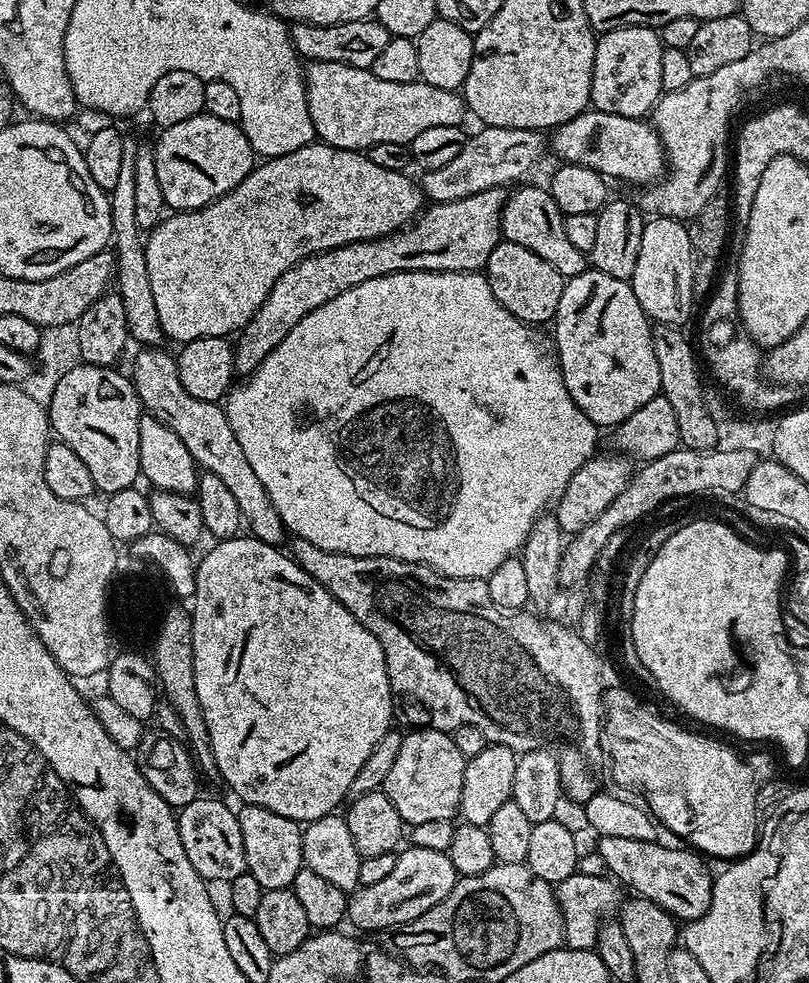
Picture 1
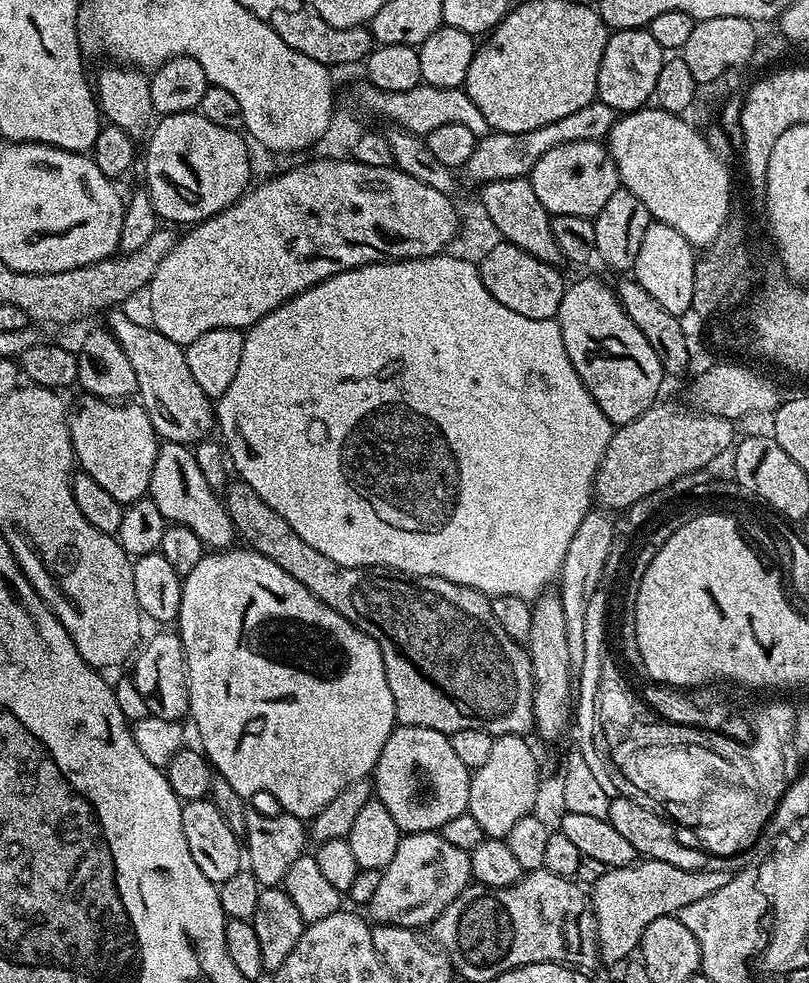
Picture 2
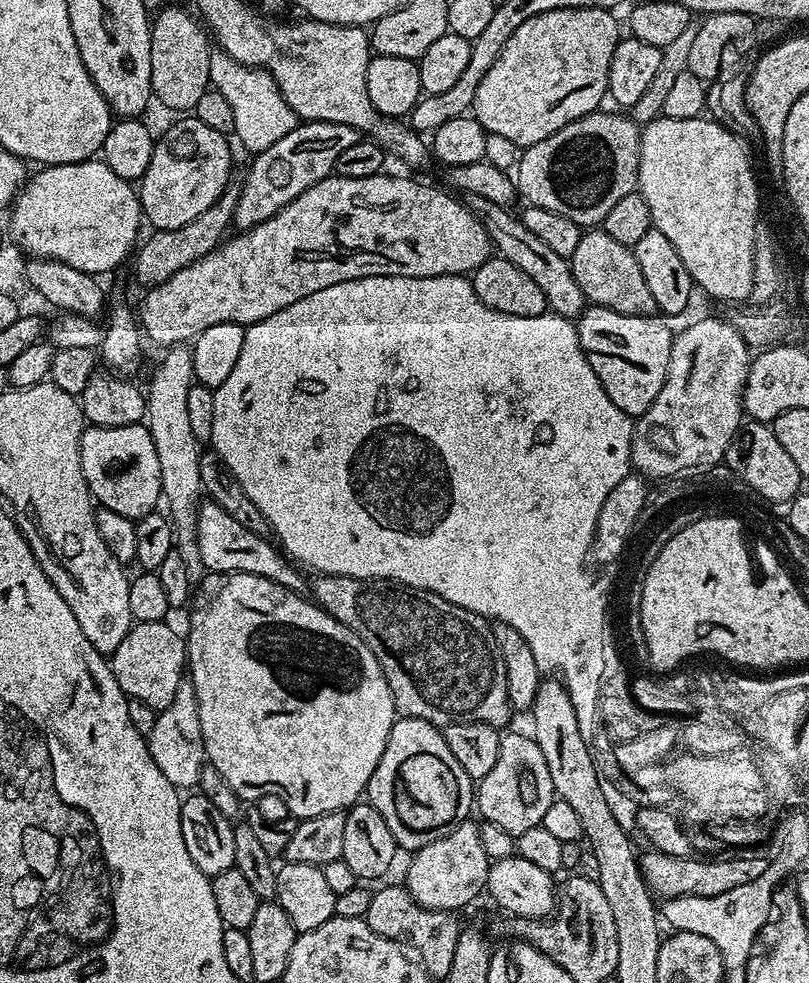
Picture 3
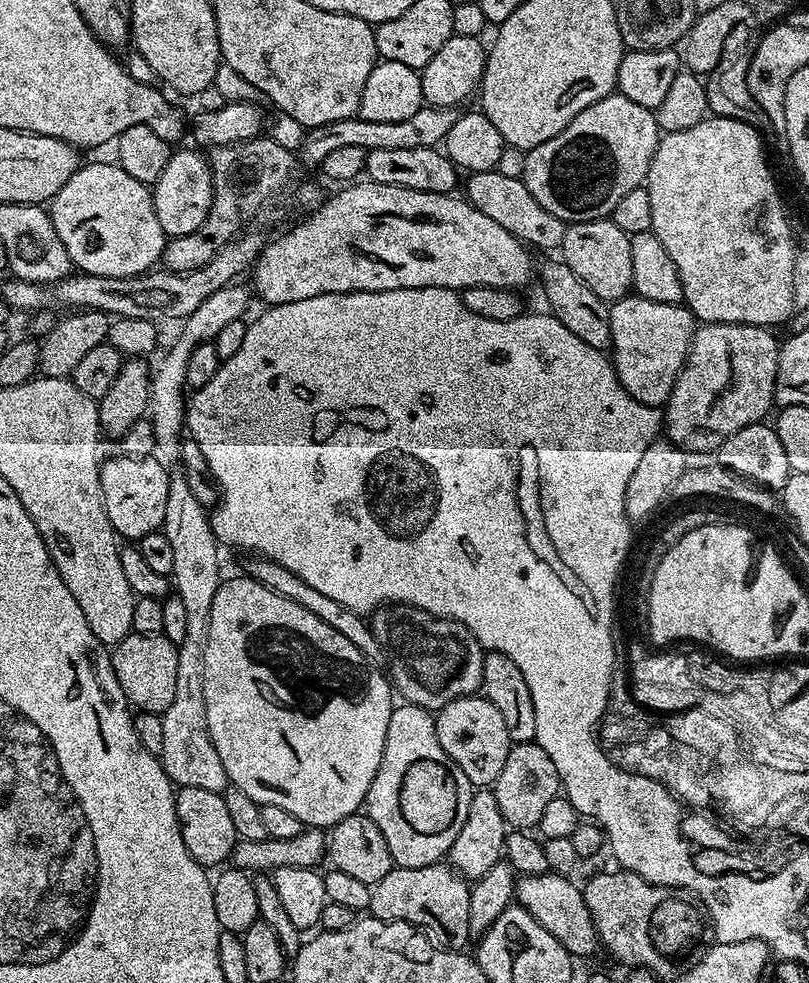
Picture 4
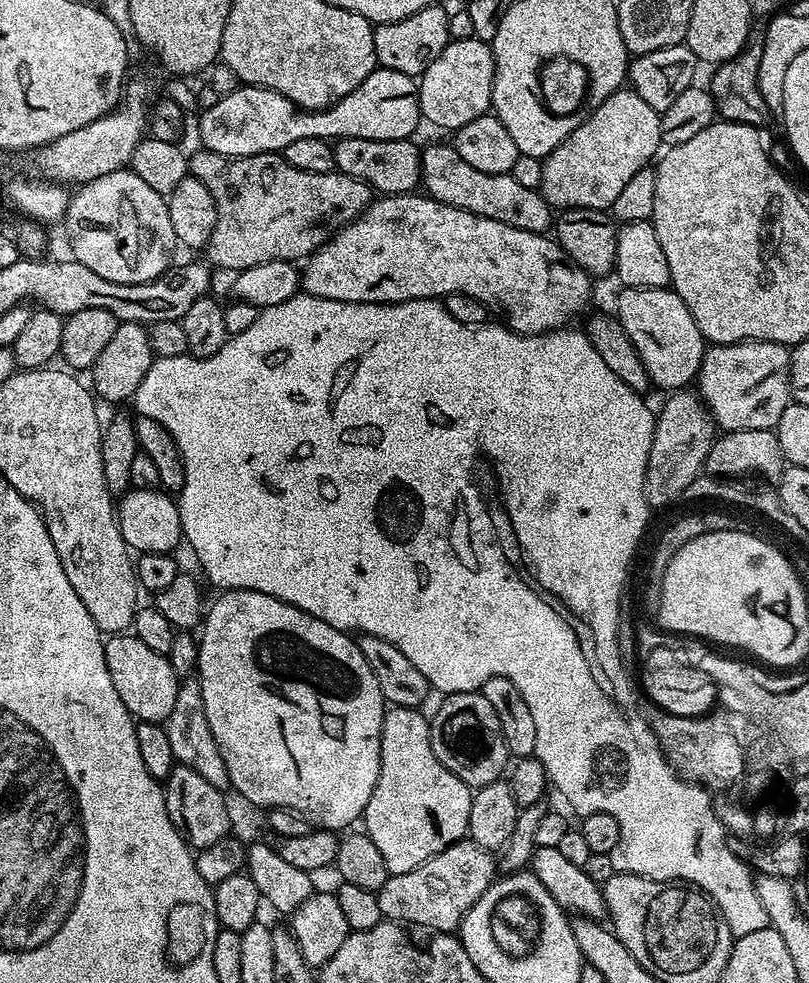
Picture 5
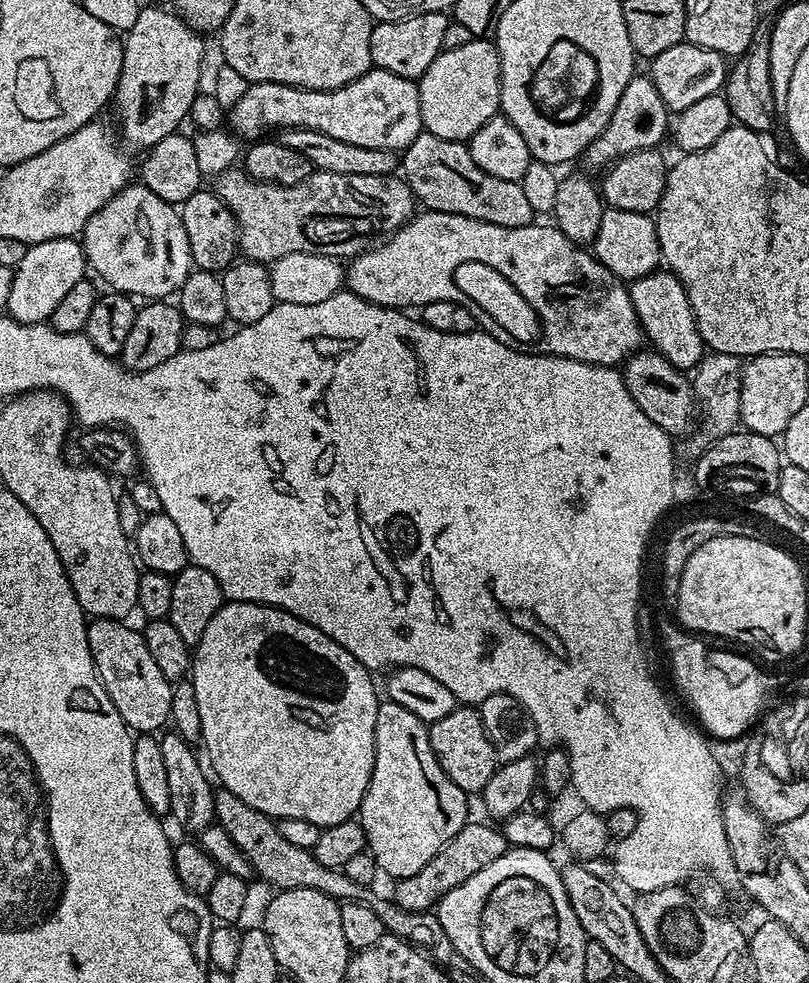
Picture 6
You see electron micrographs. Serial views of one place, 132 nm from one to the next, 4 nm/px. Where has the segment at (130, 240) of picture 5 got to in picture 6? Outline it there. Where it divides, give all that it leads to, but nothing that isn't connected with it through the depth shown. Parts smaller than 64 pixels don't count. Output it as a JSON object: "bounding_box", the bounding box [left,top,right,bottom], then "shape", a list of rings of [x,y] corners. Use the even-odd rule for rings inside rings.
{"bounding_box":[82,182,194,302],"shape":[[[143,182],[129,183],[102,210],[86,222],[82,233],[84,258],[89,269],[92,268],[105,280],[113,292],[123,292],[133,298],[141,298],[148,302],[156,302],[161,298],[168,298],[171,294],[179,293],[182,282],[194,270],[192,255],[190,254],[190,238],[186,238],[186,226],[182,226],[177,205],[167,204],[154,190],[147,188]]]}

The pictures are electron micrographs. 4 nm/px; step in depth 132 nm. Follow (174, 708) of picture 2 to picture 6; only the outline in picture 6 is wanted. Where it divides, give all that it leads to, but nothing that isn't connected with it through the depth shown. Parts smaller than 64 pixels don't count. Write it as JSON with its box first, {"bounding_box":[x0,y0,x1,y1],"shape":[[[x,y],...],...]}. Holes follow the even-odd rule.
{"bounding_box":[88,618,173,734],"shape":[[[96,618],[88,625],[88,645],[90,654],[94,658],[98,678],[102,682],[106,694],[110,694],[110,702],[114,702],[114,710],[118,710],[118,714],[122,714],[122,722],[126,722],[129,729],[136,734],[159,733],[170,720],[173,681],[167,680],[162,674],[162,670],[158,670],[154,657],[150,655],[150,649],[146,647],[143,631],[136,629],[135,632],[124,620]]]}

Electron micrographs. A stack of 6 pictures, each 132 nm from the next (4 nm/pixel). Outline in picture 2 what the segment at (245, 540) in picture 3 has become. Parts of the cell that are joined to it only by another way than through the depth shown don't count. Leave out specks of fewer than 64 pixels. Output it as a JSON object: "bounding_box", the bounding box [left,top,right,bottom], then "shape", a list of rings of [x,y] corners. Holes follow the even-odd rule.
{"bounding_box":[148,443,237,550],"shape":[[[161,443],[154,458],[154,474],[150,474],[148,496],[162,510],[168,524],[181,524],[198,536],[205,549],[228,550],[237,539],[221,497],[206,482],[198,467],[196,453],[186,444]]]}

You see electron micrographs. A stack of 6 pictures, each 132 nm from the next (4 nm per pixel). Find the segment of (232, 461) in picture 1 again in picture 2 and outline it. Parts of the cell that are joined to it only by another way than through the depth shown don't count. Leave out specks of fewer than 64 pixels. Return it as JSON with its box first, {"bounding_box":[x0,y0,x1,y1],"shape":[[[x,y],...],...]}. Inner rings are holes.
{"bounding_box":[106,310,217,445],"shape":[[[112,310],[107,313],[106,328],[118,341],[134,368],[137,379],[135,395],[146,410],[157,437],[169,444],[186,445],[211,437],[217,427],[214,404],[210,397],[202,394],[198,382],[194,382],[190,375],[184,348],[170,342],[170,338],[153,328],[151,323],[139,324],[120,311],[124,310]]]}

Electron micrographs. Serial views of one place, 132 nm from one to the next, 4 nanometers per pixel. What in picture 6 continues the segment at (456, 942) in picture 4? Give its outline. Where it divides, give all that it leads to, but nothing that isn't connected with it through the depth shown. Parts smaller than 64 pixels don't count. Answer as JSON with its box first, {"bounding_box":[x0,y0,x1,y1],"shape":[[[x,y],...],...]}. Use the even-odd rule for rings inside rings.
{"bounding_box":[395,824,510,912],"shape":[[[465,824],[450,842],[446,842],[446,846],[437,856],[430,858],[430,862],[426,862],[426,866],[418,870],[418,874],[410,874],[410,878],[395,881],[396,904],[407,912],[427,912],[435,909],[440,899],[450,890],[454,890],[454,886],[462,886],[462,882],[466,882],[466,878],[472,877],[473,874],[478,874],[482,866],[490,866],[494,858],[502,858],[502,854],[510,847],[509,842],[499,827],[488,824]]]}

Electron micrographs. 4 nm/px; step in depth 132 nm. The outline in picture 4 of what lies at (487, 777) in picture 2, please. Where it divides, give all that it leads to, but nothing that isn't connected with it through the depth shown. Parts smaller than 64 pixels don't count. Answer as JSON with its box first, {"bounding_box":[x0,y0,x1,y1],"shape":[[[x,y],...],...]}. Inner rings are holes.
{"bounding_box":[494,742,561,830],"shape":[[[533,742],[513,744],[506,766],[502,766],[502,774],[498,774],[494,791],[505,824],[516,830],[532,830],[539,825],[547,804],[558,795],[561,787],[554,762],[550,762],[550,754]]]}

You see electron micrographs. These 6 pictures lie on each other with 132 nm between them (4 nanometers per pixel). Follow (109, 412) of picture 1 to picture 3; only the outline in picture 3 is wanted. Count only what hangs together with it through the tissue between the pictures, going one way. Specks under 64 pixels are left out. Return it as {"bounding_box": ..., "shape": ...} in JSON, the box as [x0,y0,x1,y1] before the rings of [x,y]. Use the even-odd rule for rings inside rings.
{"bounding_box":[80,423,162,521],"shape":[[[143,423],[85,427],[80,439],[80,457],[82,458],[82,474],[86,478],[89,490],[92,491],[93,501],[99,507],[109,508],[114,510],[114,514],[122,514],[122,518],[134,521],[157,511],[162,500],[158,450],[154,450],[154,438],[150,438],[150,430]]]}

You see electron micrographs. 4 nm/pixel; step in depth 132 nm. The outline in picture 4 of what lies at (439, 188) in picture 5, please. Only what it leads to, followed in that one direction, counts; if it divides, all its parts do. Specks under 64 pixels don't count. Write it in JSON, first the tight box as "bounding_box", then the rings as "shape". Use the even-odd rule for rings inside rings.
{"bounding_box":[466,170,566,249],"shape":[[[495,170],[473,172],[467,179],[466,199],[478,210],[482,210],[482,214],[486,214],[486,218],[498,222],[498,226],[502,226],[502,230],[510,230],[510,234],[514,234],[514,238],[523,240],[525,245],[531,246],[533,249],[560,249],[566,227],[565,220],[550,214],[550,210],[546,210],[546,206],[541,206],[538,198],[534,198],[534,194],[530,194],[530,190],[526,190],[523,179],[506,178],[506,174]]]}

